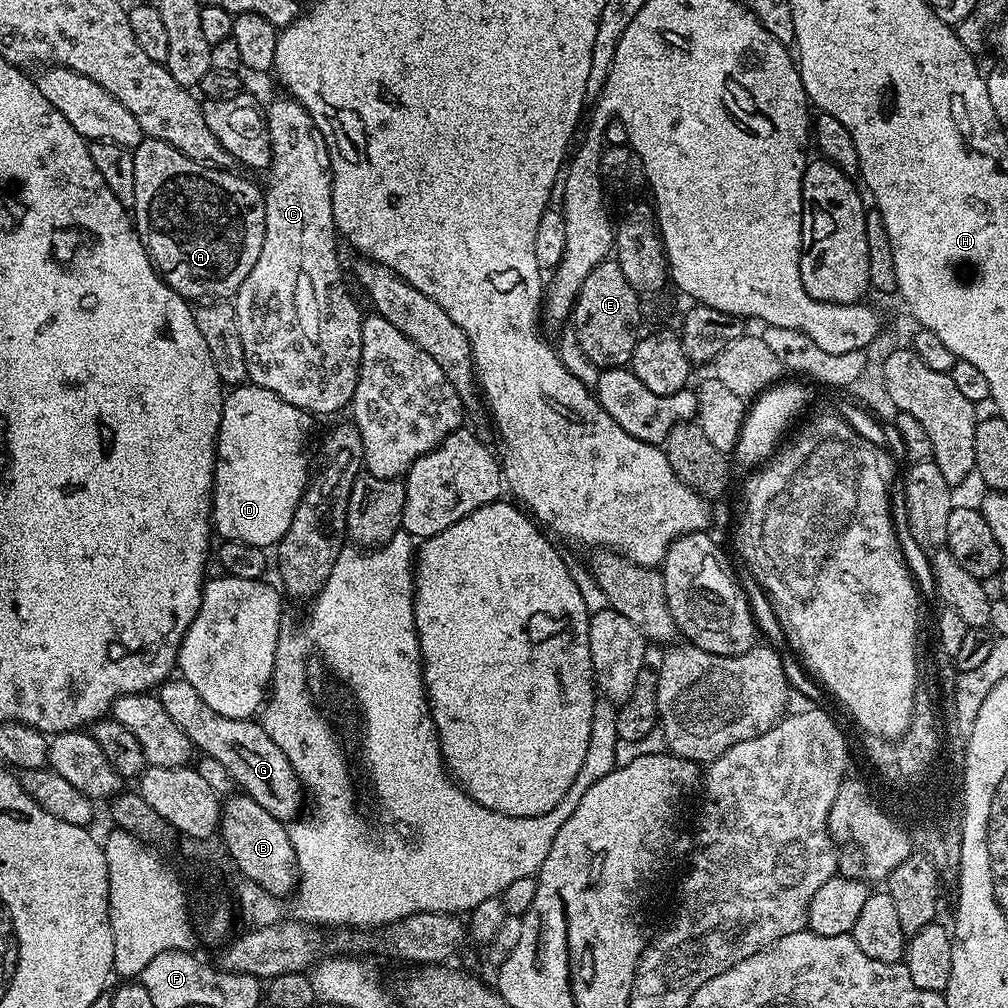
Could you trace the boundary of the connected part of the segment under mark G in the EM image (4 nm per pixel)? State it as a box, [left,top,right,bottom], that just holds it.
[158,678,306,822]

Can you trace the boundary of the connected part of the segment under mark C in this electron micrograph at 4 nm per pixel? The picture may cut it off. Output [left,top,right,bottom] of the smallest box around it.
[234,94,362,416]

